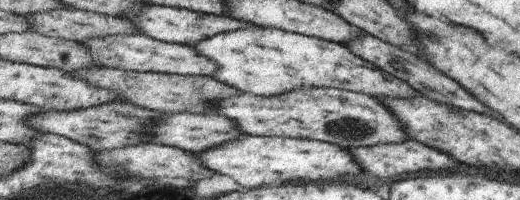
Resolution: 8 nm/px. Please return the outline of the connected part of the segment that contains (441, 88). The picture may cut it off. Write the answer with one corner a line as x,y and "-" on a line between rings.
360,35
360,37
356,37
356,39
352,39
352,41
348,41
348,43
344,43
344,46
349,48
351,52
355,55
358,55
360,59
364,59
368,61
368,63
372,63
376,65
376,67
381,68
382,71
388,73
388,75
392,75
392,77
396,77
396,79
400,79
400,81
404,81
406,85
410,85
410,87
414,87
414,91
418,91
422,96
426,96
428,99
433,99
438,103
444,103
444,105
449,105
450,107
454,107
454,109
461,109
462,111
472,111
472,113
479,113
480,115
491,115
492,117
496,117
496,115
492,115
484,105
480,105
476,99
472,99
460,85
456,85
452,79
448,79
448,77
444,77
440,71
434,71
432,67
428,67
422,59
418,59
416,55
410,53
408,50
402,51
402,49
398,49
395,45
390,45
389,43
380,41
371,35

